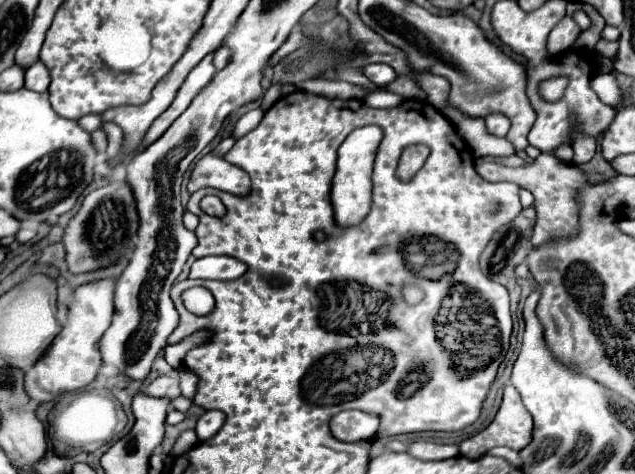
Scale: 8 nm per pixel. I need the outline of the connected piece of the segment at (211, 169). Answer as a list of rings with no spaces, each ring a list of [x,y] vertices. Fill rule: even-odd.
[[[229,136],[219,142],[219,148],[201,158],[195,169],[193,168],[187,189],[190,194],[199,188],[214,187],[233,194],[247,194],[249,192],[249,176],[229,164],[225,159],[225,152],[235,144],[235,138]]]

